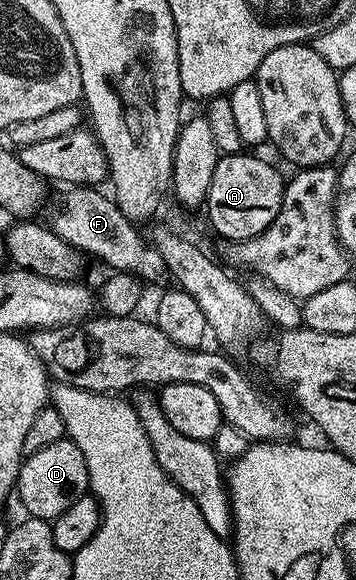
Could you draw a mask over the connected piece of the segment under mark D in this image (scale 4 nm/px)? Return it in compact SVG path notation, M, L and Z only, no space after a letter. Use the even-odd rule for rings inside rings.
M66 436L41 448L41 452L26 455L19 463L17 498L19 494L20 504L32 518L54 520L73 504L73 500L84 497L88 490L85 456L81 456L81 448Z

